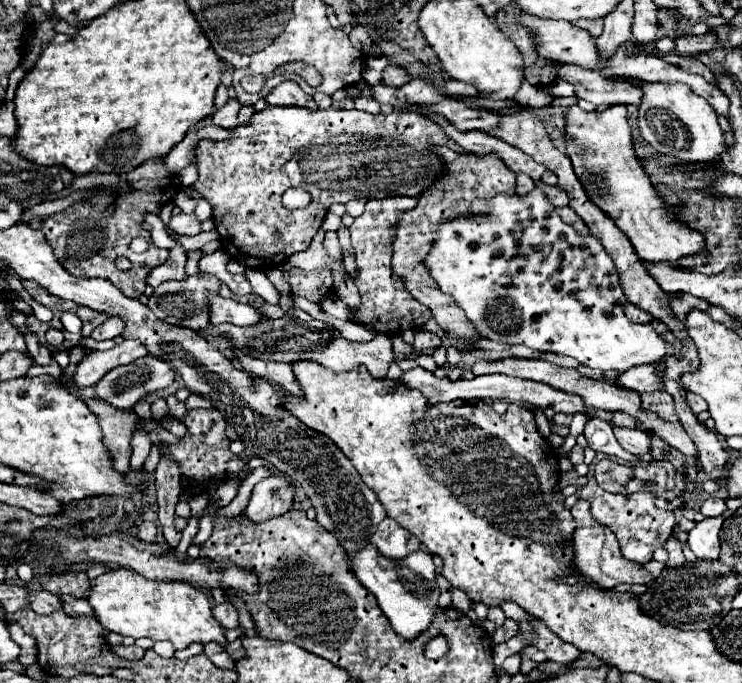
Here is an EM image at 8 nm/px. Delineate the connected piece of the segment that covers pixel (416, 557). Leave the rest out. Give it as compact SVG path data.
M369 543L359 553L353 553L353 575L377 597L377 603L385 617L389 619L393 631L399 637L405 637L407 641L417 639L419 633L431 625L431 619L435 617L435 611L439 609L439 587L435 581L435 565L429 553L415 551L413 555L405 559L385 559L379 555L379 551Z

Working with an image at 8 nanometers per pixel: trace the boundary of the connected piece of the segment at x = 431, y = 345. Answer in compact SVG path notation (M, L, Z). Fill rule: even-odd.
M425 329L415 331L415 343L413 343L415 349L435 349L439 345L441 345L441 339L435 333L429 333Z

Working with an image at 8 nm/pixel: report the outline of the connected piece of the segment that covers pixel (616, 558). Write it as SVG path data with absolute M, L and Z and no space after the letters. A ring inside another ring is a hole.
M597 525L597 527L575 529L573 549L575 549L575 571L581 573L583 577L591 579L599 587L613 589L621 583L651 583L653 581L653 575L649 571L645 571L641 563L623 559L623 553L619 551L619 541L615 539L615 535L609 527Z

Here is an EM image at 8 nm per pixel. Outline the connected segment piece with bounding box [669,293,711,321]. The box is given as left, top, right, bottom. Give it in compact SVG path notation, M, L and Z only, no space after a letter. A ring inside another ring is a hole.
M677 293L677 295L671 295L671 309L675 313L677 319L685 321L687 317L687 311L691 309L699 309L699 311L707 311L711 305L705 301L705 299L699 299L699 297L693 297L693 295L687 295L687 293Z

